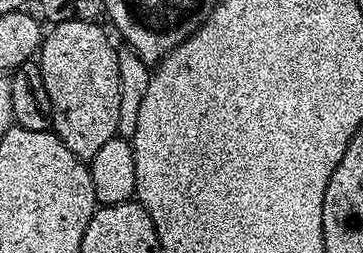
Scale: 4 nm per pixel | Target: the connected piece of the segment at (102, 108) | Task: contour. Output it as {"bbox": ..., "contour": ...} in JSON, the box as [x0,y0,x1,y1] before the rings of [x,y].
{"bbox":[39,19,118,161],"contour":[[[88,19],[52,24],[44,32],[39,52],[43,85],[47,85],[47,97],[51,97],[51,130],[82,161],[93,159],[107,141],[118,138],[118,48],[109,40],[110,32],[99,24]]]}

